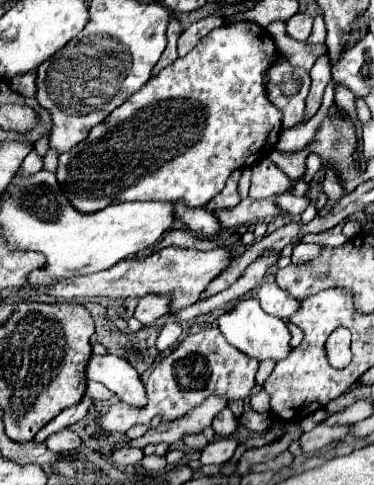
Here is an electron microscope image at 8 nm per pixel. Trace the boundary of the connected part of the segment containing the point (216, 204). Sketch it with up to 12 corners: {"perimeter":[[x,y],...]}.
{"perimeter":[[241,170],[231,172],[225,188],[209,200],[209,210],[239,204]]}

